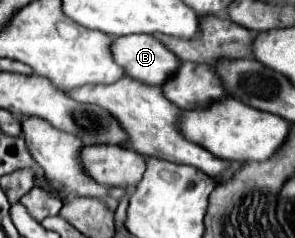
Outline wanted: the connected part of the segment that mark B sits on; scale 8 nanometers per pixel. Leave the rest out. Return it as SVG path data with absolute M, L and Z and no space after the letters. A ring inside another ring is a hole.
M125 35L113 39L113 59L141 83L163 87L179 69L179 59L153 35Z

